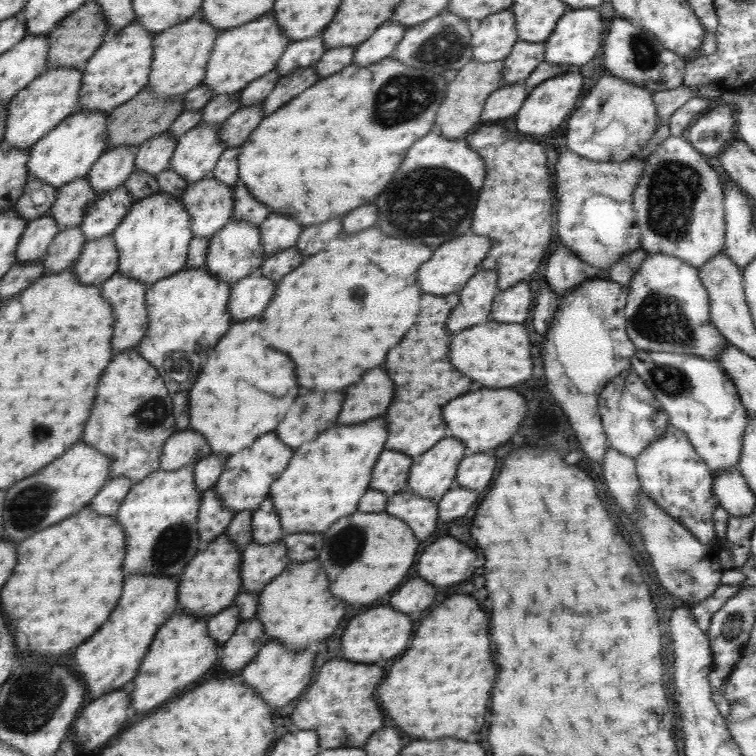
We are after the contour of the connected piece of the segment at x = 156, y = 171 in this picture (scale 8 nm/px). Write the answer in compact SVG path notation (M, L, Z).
M169 131L164 132L162 135L157 135L156 137L153 137L152 139L148 139L144 141L142 145L139 145L134 150L135 170L142 173L147 173L148 175L151 175L152 177L157 177L161 173L163 173L164 170L169 169L169 161L176 147L175 142L176 142L176 139L172 138L169 135Z

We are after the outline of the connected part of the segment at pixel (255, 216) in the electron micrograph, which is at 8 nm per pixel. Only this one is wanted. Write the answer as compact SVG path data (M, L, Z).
M238 180L233 188L233 220L238 222L250 222L254 226L259 226L266 217L269 216L269 211L260 203L252 194L248 192L248 188L244 186L244 182Z

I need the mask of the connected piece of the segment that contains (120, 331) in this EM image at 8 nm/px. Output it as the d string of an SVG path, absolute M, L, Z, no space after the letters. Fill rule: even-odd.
M115 272L101 286L104 300L114 312L112 350L124 352L140 344L148 328L146 285L139 284L120 272Z

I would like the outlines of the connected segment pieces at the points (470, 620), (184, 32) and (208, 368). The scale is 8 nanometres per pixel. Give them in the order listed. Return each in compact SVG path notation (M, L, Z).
M452 596L444 600L438 608L430 612L418 626L410 648L392 664L390 672L378 686L378 700L386 716L390 716L400 728L416 740L432 738L460 738L464 742L476 742L478 730L484 724L488 712L490 692L496 682L496 668L490 656L490 636L488 636L488 618L478 602L470 596Z
M199 13L154 35L152 39L154 53L152 53L147 87L152 88L156 98L164 99L176 96L176 94L184 95L201 84L218 34L219 31L212 24L208 24L204 16Z
M258 320L238 322L228 328L208 354L196 386L190 390L188 427L206 438L212 453L230 457L252 446L260 434L272 432L284 420L296 396L300 396L300 386L296 384L292 362L266 346Z

